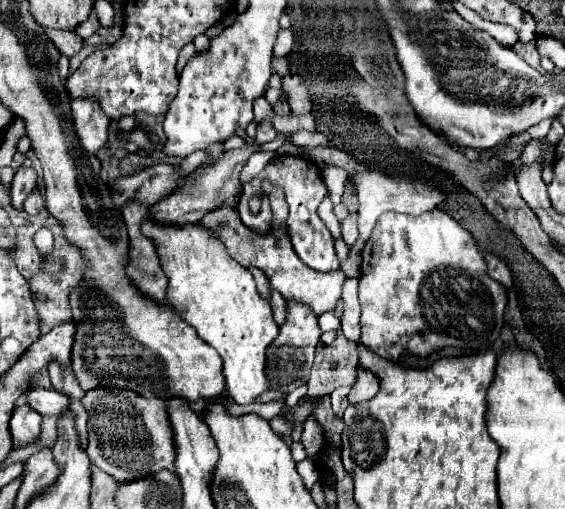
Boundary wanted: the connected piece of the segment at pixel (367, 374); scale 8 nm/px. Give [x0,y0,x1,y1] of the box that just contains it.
[348,368,380,404]

